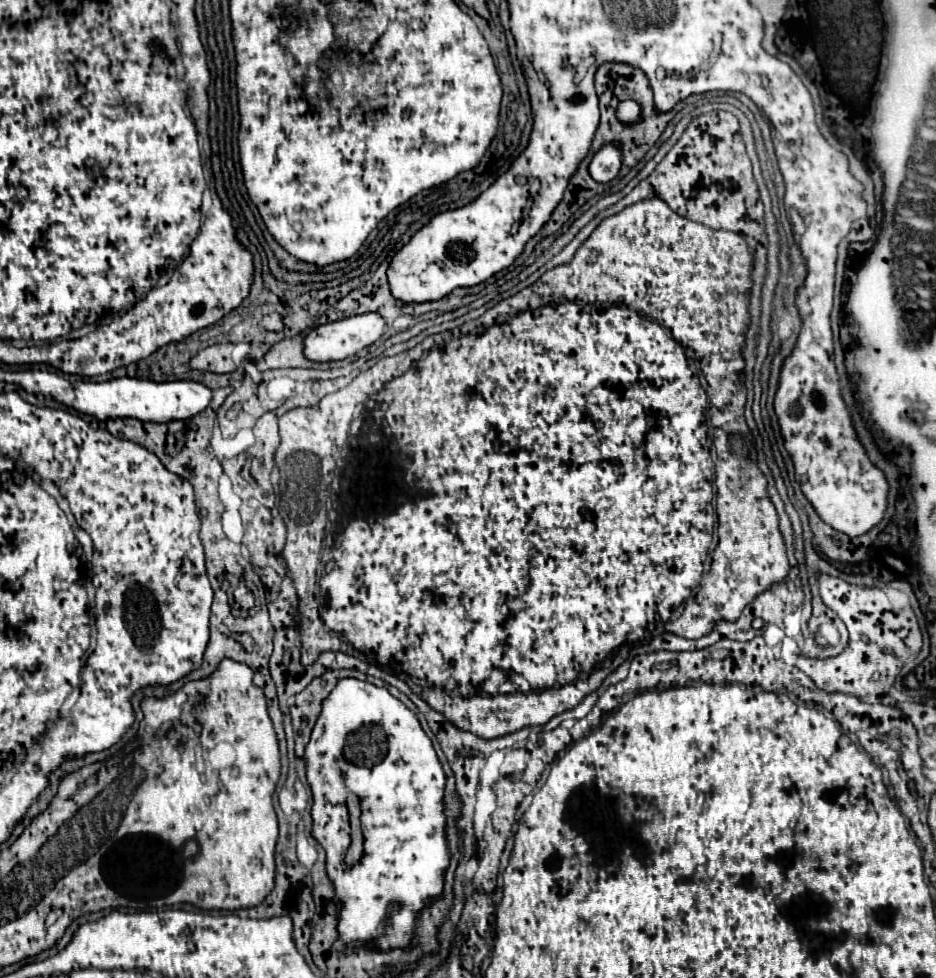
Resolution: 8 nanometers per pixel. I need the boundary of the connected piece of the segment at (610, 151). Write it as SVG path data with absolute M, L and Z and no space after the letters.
M608 142L604 144L602 150L594 154L588 172L596 182L606 184L618 176L620 168L622 168L622 148L616 142Z

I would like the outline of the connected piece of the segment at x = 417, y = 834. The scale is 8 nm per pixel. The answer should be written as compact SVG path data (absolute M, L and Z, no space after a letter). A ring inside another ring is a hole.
M344 678L324 700L322 714L312 730L304 758L308 784L312 788L312 837L326 850L326 870L336 886L338 898L344 904L338 924L342 940L368 940L370 946L378 950L410 946L418 910L430 898L442 894L442 872L450 862L444 838L446 818L442 806L446 780L432 742L424 734L418 716L386 688L378 688L356 678ZM350 792L360 798L362 806L360 826L364 836L364 854L356 864L346 866L344 858L352 844L346 806ZM390 902L398 902L402 906L390 916L390 924L386 926L384 914L388 912Z

